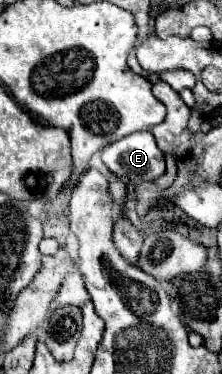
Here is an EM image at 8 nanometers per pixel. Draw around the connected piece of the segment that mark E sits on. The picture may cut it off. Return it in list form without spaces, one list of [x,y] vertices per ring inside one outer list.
[[[148,130],[134,132],[102,150],[110,172],[134,182],[152,182],[164,174],[164,154]]]

